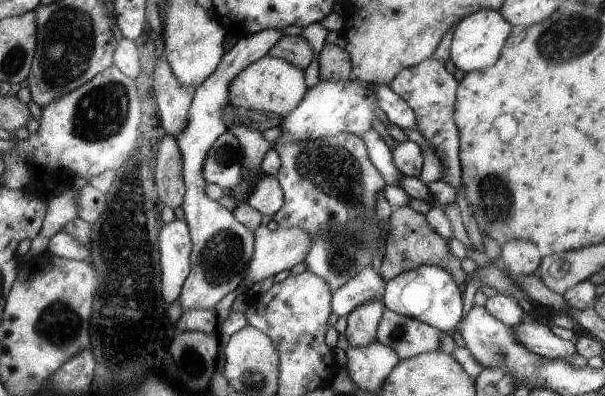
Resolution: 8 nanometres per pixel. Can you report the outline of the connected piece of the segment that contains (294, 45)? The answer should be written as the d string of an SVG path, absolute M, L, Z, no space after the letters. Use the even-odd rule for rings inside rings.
M283 35L268 52L269 56L286 60L301 70L311 64L314 54L311 44L302 35Z

